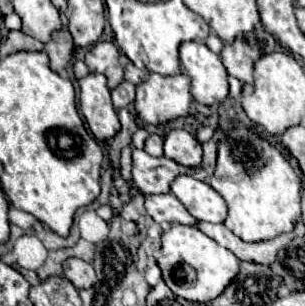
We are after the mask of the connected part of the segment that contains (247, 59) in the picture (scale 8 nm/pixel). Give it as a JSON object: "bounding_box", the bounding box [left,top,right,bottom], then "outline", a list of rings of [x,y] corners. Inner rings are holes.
{"bounding_box":[221,33,275,83],"outline":[[[255,33],[239,35],[233,43],[225,45],[221,51],[221,61],[229,75],[237,77],[241,83],[253,81],[253,63],[263,55],[275,51],[275,39],[259,39]]]}

